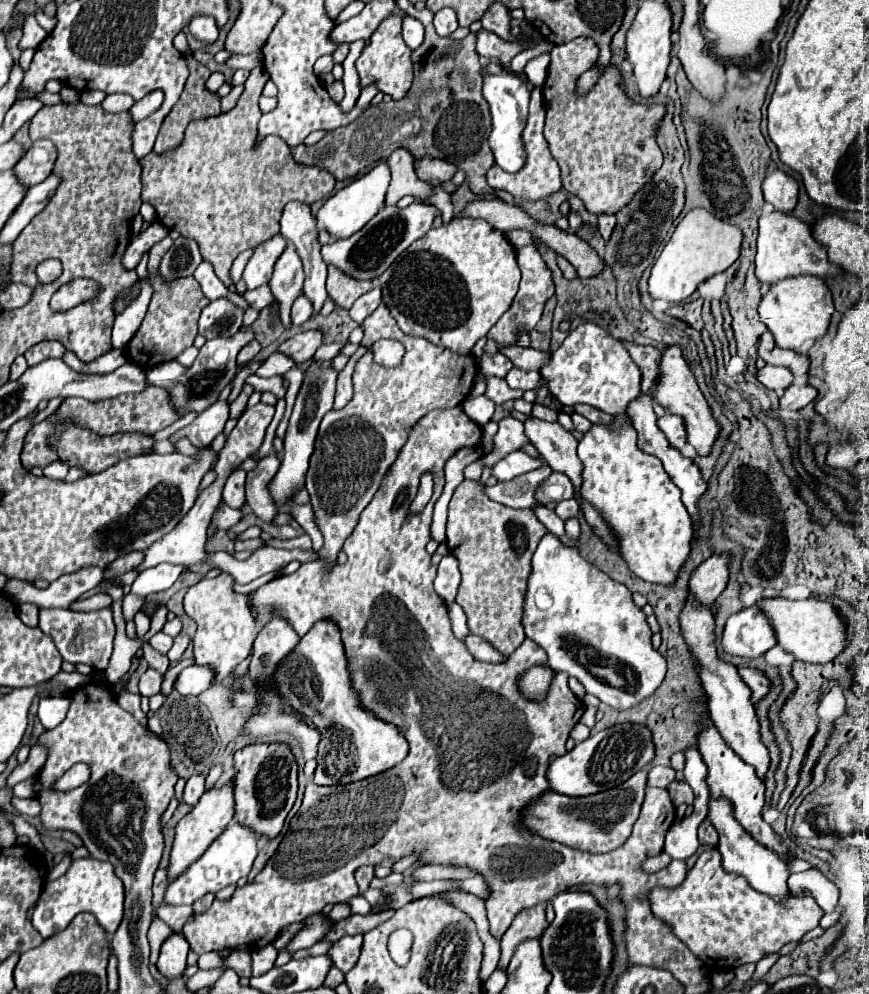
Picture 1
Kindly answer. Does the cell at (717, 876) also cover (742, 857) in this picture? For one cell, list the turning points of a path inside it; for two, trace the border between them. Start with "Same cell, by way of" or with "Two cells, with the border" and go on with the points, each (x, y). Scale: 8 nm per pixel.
Two cells, with the border (716, 848), (721, 852), (723, 869), (745, 878), (746, 882), (757, 891), (772, 895), (776, 900), (783, 900), (789, 889)

